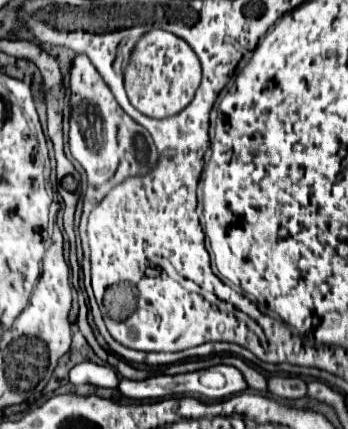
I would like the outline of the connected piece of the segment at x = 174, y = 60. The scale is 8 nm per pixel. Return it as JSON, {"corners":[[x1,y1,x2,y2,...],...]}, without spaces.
{"corners":[[152,29,152,33,144,35,144,41,136,45,136,53,132,53,132,61,124,75,130,103,140,113,154,119,164,119,180,113,194,99,200,79,202,69,192,47,184,39,162,29]]}

